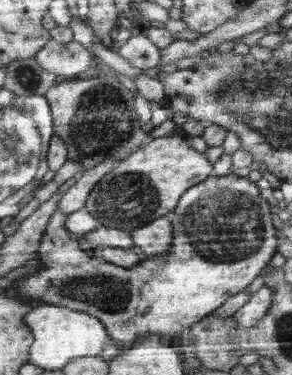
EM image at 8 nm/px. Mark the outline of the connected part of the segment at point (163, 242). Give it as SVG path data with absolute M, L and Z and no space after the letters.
M158 218L150 222L148 226L142 226L140 230L132 232L134 245L142 250L143 258L163 256L171 249L174 237L174 227L168 218Z

